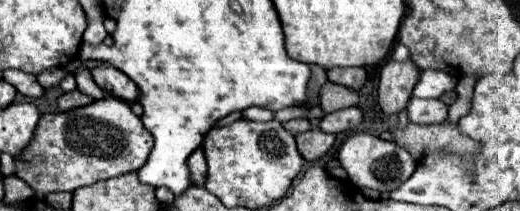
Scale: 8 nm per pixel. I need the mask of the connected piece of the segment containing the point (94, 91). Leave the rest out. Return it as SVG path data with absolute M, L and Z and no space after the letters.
M89 68L79 70L79 72L75 74L75 80L77 80L77 90L79 90L79 92L91 96L93 100L101 100L101 98L103 98L103 92L101 92L101 88L93 82Z

